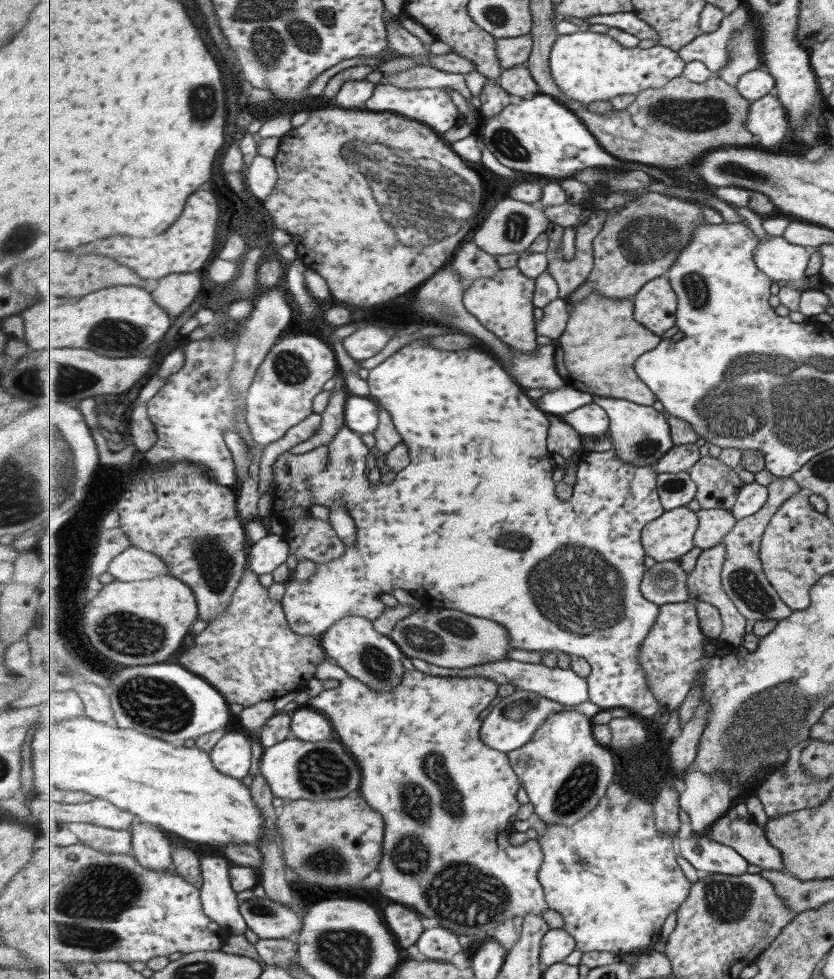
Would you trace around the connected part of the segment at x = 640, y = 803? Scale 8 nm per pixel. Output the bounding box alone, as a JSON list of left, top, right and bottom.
[539,784,693,956]

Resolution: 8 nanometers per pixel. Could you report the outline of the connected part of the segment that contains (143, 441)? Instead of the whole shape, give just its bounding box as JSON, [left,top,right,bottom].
[129,402,158,453]

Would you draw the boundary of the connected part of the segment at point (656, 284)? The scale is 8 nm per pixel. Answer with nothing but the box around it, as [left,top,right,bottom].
[633,276,678,336]

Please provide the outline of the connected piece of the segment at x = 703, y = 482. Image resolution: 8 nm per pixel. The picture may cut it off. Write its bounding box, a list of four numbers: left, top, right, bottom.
[690,455,744,511]

